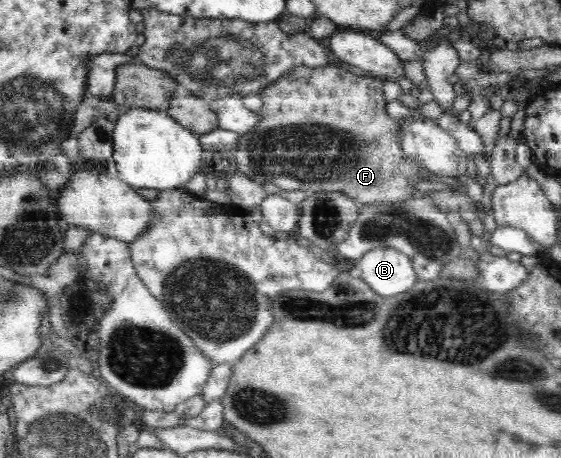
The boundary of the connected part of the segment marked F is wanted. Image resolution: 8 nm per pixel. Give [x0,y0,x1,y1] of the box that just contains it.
[232,64,427,203]

